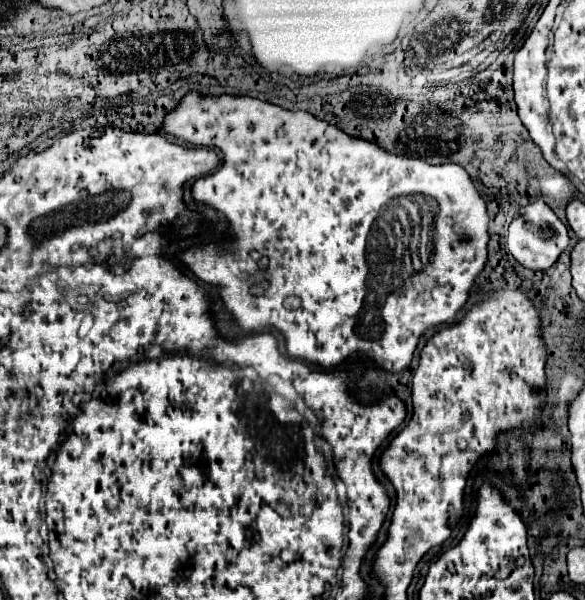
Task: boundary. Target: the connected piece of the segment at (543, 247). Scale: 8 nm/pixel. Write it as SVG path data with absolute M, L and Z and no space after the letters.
M541 201L521 207L521 211L513 217L509 225L507 247L511 255L515 257L515 261L527 269L549 269L557 261L561 251L567 247L567 243L569 243L569 235L567 235L565 225L551 211L551 207Z

